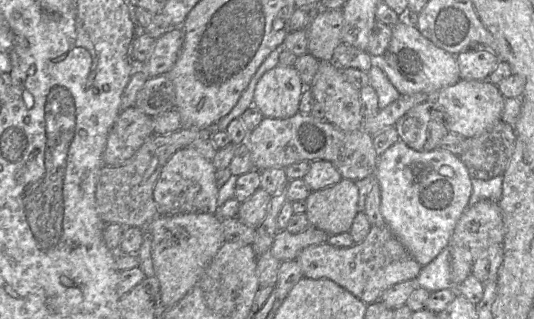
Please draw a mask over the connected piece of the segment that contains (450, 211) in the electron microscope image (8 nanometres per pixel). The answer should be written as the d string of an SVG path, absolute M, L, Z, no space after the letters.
M399 139L379 156L375 178L381 190L380 209L385 225L421 267L429 264L448 246L456 223L469 206L472 183L467 167L459 156L445 149L419 152Z

